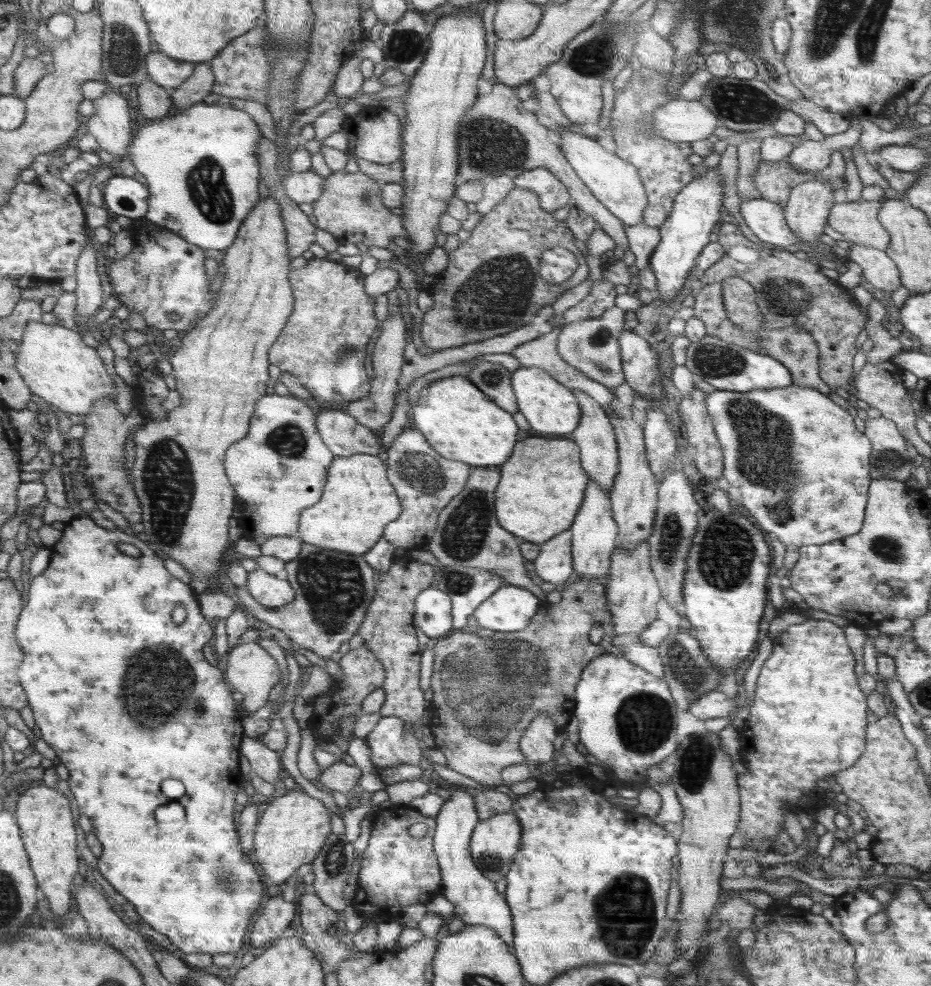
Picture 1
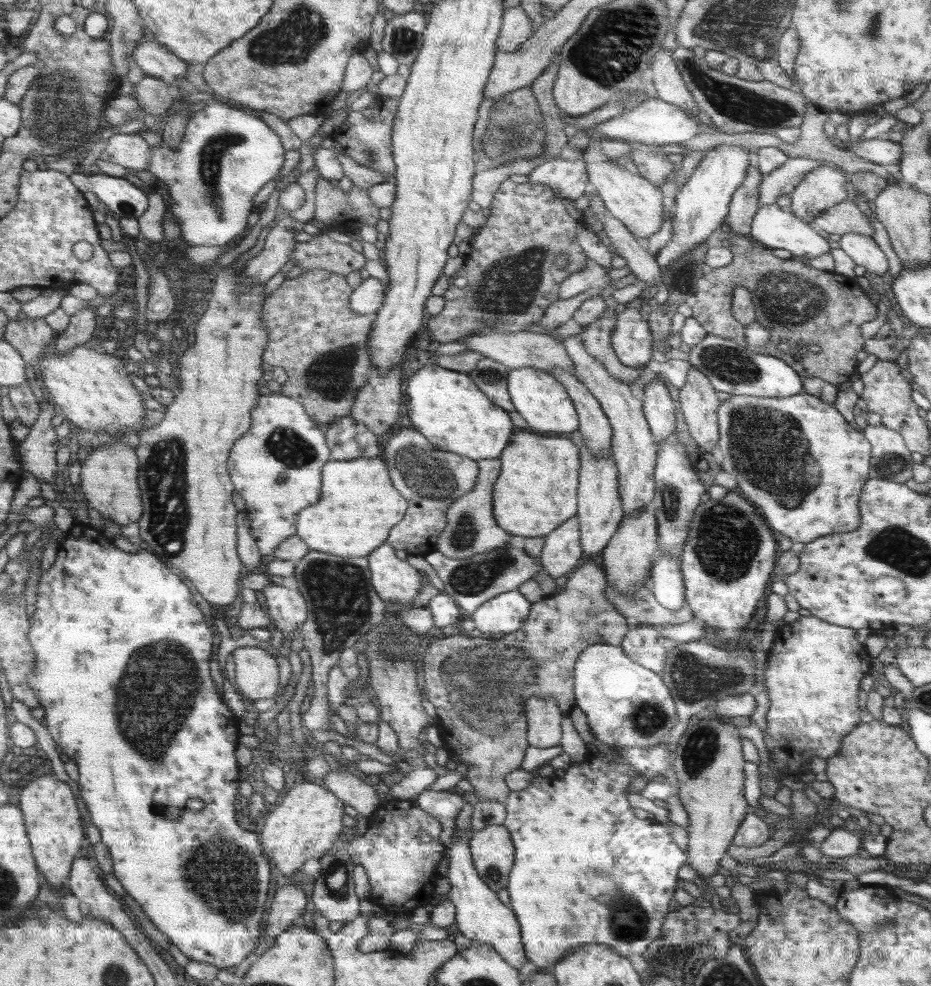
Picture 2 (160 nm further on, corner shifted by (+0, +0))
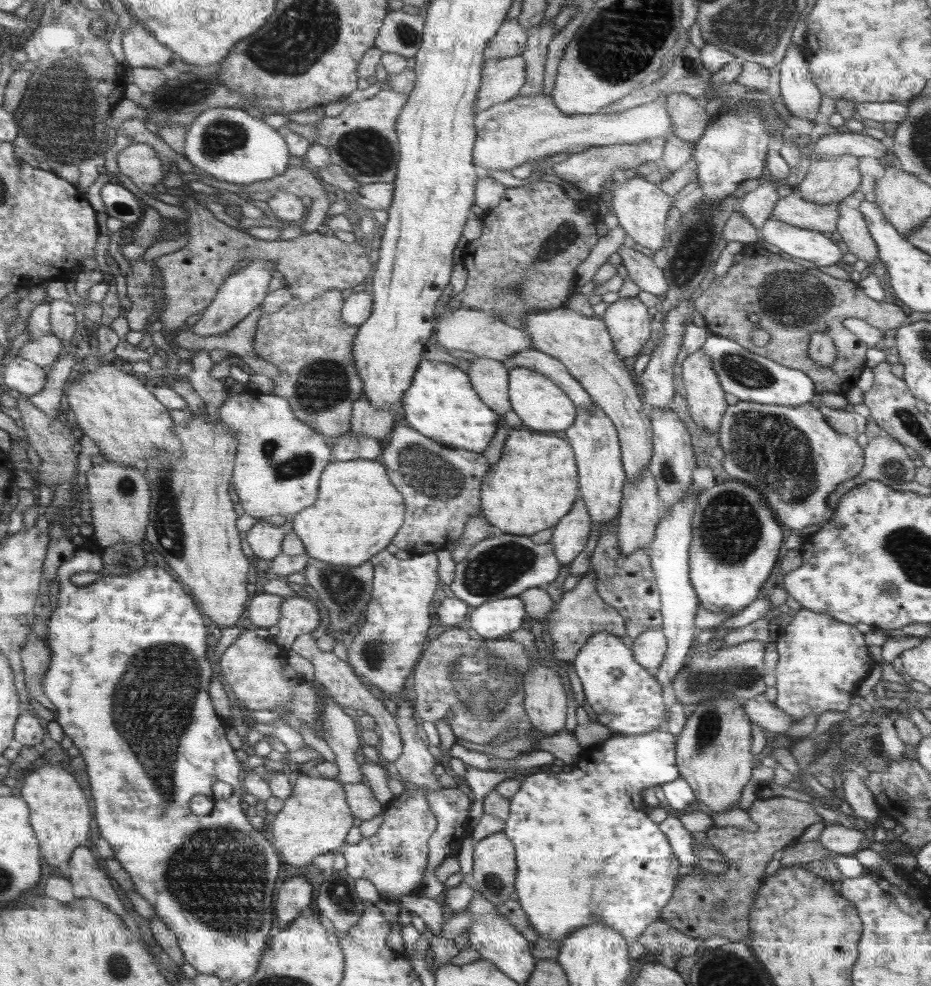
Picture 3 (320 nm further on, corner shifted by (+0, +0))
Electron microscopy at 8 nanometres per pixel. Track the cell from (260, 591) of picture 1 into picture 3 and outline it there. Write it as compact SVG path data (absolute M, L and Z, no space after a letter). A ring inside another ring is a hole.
M299 595L284 596L279 613L277 625L280 632L273 638L276 642L282 643L287 650L296 638L309 635L320 626L319 609L314 601L308 601Z

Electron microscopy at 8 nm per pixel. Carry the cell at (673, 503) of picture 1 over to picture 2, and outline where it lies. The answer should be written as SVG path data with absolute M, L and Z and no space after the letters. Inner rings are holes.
M676 434L663 440L657 446L657 459L654 469L656 494L649 504L649 509L657 520L660 554L674 555L680 558L683 546L690 530L692 515L701 502L701 494L705 492L694 471L684 445L678 441Z

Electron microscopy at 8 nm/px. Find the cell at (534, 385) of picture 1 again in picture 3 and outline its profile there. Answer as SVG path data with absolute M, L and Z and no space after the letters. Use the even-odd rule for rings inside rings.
M516 367L509 371L509 398L512 409L523 422L523 427L534 431L549 433L566 430L577 418L576 404L565 391L546 375L528 367Z

